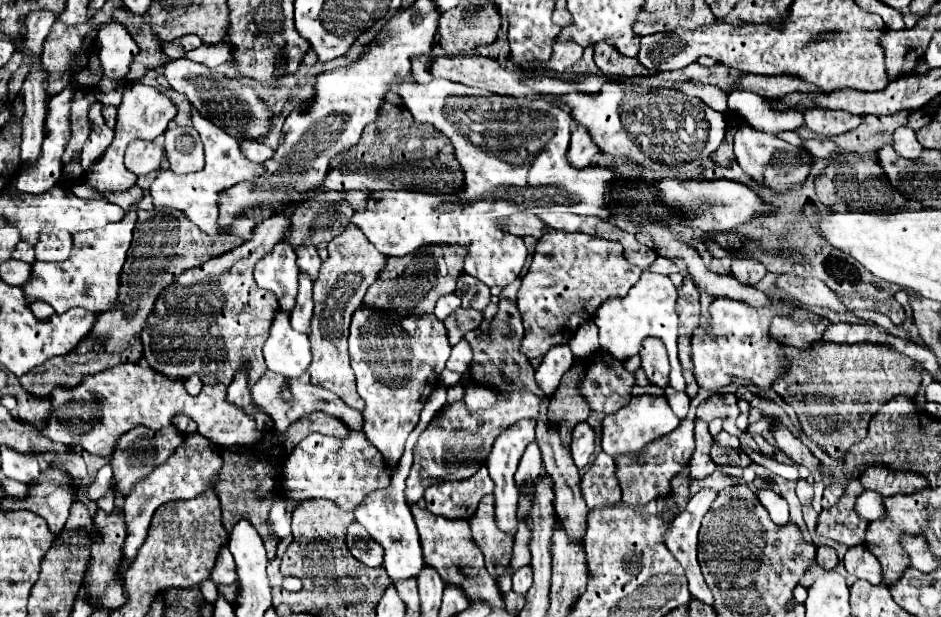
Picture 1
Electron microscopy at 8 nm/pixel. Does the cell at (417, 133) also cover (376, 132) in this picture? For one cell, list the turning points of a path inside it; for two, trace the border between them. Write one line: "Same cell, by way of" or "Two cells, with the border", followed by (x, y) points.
Same cell, by way of (397, 132)

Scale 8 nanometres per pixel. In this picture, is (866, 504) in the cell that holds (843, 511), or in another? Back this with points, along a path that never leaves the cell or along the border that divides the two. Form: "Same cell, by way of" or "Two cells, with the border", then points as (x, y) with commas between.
Two cells, with the border (865, 489), (862, 492), (862, 494), (860, 494), (860, 497), (856, 498), (855, 511), (862, 518), (868, 519), (871, 523)

